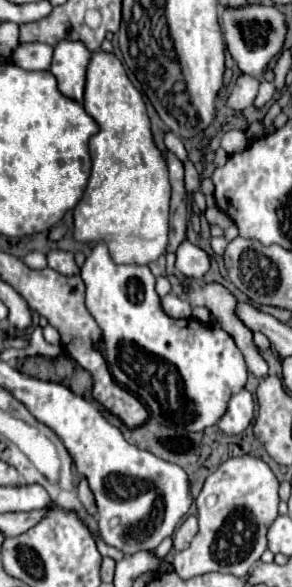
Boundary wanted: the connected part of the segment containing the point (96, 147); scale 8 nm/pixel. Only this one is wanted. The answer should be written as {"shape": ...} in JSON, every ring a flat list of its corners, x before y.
{"shape":[[94,52,88,64,86,74,86,92,84,92,84,110,98,122,100,132,90,138,90,156,92,156,92,172,88,178,88,186,84,190,82,200,74,208,76,224,74,224,74,240,78,242,102,242,108,246,110,256,118,264,138,264,146,266,158,260,162,254,166,256,170,226,170,178,168,166,154,144,150,118,146,114,146,104,142,94,130,82,122,62,114,54]]}

